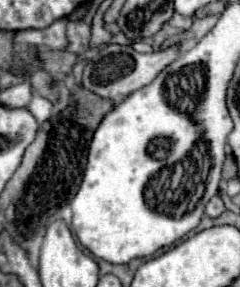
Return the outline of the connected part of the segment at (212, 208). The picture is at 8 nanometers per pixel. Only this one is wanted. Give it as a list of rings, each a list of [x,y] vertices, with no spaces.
[[[212,197],[210,199],[210,203],[206,205],[206,217],[210,217],[210,219],[216,219],[218,215],[222,215],[224,213],[224,203],[222,203],[222,199],[220,197]]]

